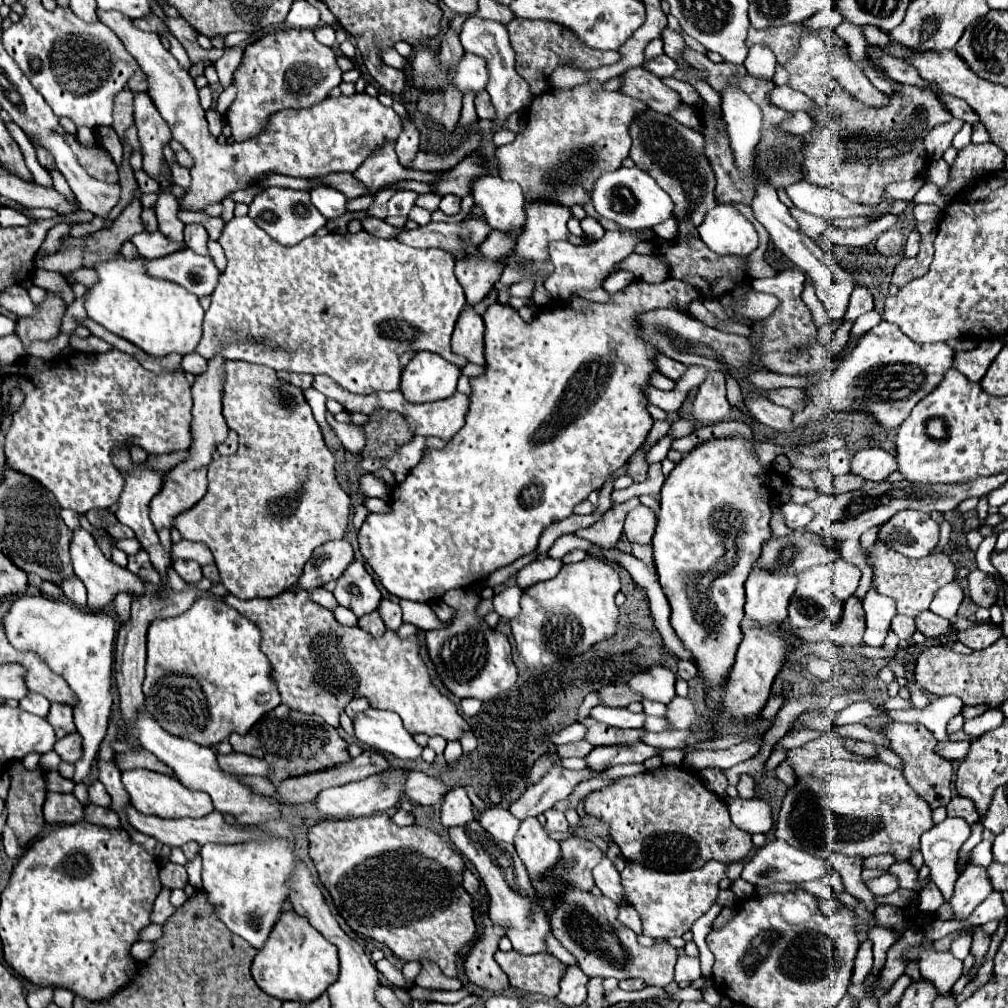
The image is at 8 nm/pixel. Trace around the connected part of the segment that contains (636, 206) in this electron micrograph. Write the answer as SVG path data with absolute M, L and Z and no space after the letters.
M621 166L615 172L603 172L603 176L593 186L591 200L599 216L609 218L617 222L621 228L631 228L631 230L653 228L671 218L673 214L673 200L649 174L645 174L645 170L639 170L637 166L633 168Z

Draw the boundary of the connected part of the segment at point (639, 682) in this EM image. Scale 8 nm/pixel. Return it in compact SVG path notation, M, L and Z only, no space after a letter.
M651 666L651 670L631 678L629 686L635 692L641 692L647 700L669 704L675 696L675 674L665 666Z

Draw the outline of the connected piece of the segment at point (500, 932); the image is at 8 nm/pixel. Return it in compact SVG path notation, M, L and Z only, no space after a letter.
M485 896L479 902L483 932L465 958L465 974L467 974L469 982L473 982L475 986L479 986L483 990L503 992L509 988L509 980L507 980L507 974L495 962L493 954L497 952L497 942L501 936L505 936L507 928L499 926L499 924L491 924L487 906L489 906L489 898Z

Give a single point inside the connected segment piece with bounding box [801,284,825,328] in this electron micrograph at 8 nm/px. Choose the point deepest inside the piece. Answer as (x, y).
(809, 298)

